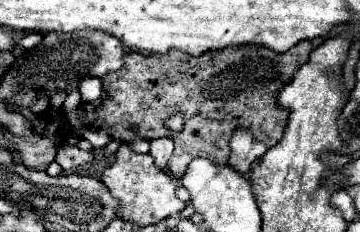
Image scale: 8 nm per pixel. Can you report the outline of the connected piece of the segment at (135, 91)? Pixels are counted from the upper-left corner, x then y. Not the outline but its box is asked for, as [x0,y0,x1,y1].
[76,42,312,180]

